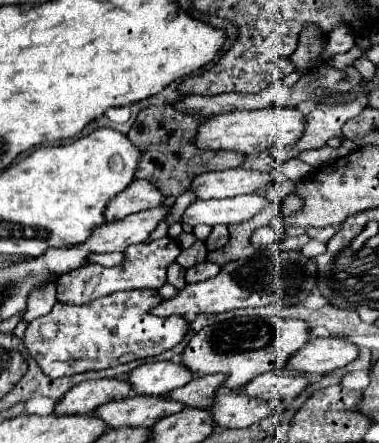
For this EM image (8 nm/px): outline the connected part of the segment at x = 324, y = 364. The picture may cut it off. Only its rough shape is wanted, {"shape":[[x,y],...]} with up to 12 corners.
{"shape":[[344,336],[312,338],[292,360],[306,374],[328,374],[358,358]]}

